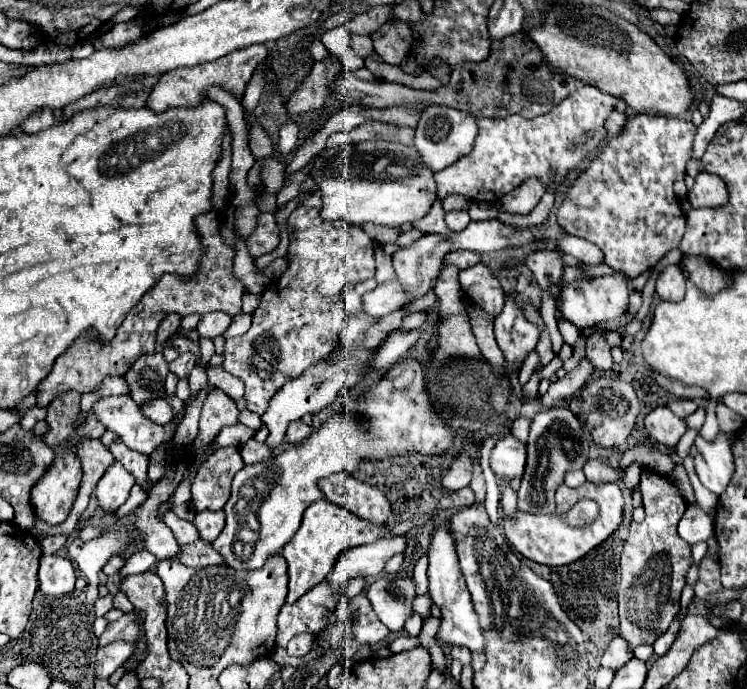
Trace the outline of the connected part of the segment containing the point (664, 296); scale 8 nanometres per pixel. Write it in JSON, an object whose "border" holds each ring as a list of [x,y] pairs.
{"border":[[[678,265],[666,267],[666,271],[656,281],[656,293],[662,301],[682,301],[684,299],[684,283],[686,277]]]}

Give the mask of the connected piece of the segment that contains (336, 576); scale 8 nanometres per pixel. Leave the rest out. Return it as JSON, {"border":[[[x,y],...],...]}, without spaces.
{"border":[[[398,535],[390,539],[378,539],[376,543],[368,543],[364,547],[348,549],[340,555],[336,565],[332,567],[328,581],[338,593],[342,593],[348,587],[348,581],[354,577],[380,575],[384,569],[384,563],[392,555],[404,553],[406,545],[408,545],[408,539],[404,535]]]}

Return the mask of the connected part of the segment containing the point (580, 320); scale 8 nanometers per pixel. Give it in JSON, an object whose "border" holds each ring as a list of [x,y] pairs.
{"border":[[[616,271],[614,275],[604,275],[604,277],[594,277],[588,281],[574,281],[570,285],[566,285],[560,293],[562,299],[562,313],[564,317],[574,323],[578,329],[590,329],[602,321],[610,321],[620,317],[622,313],[626,313],[628,309],[628,295],[630,291],[634,291],[628,285],[628,275]]]}

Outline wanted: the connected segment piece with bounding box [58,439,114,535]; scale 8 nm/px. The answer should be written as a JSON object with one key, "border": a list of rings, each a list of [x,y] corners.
{"border":[[[84,439],[84,441],[78,445],[78,453],[80,453],[84,477],[82,477],[82,485],[80,485],[76,503],[74,503],[74,507],[72,507],[72,511],[70,511],[70,515],[68,515],[68,519],[58,525],[58,533],[66,533],[66,535],[70,535],[70,533],[74,531],[74,527],[78,525],[82,513],[84,513],[86,507],[88,507],[90,495],[92,495],[96,483],[100,481],[100,477],[104,475],[104,471],[114,463],[112,453],[110,453],[98,439],[92,439],[92,441],[90,441],[90,439]]]}

